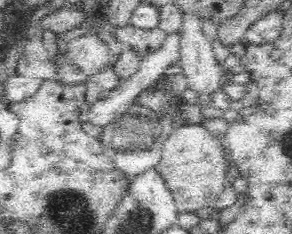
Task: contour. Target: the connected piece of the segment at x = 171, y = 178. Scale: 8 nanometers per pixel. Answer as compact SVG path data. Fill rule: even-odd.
M199 124L174 127L165 139L155 168L162 176L177 212L195 212L199 208L216 208L218 197L228 180L226 172L229 165L223 157L221 143L217 137Z

